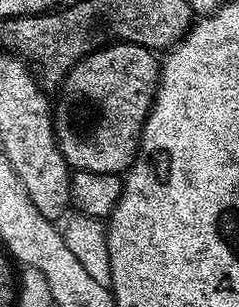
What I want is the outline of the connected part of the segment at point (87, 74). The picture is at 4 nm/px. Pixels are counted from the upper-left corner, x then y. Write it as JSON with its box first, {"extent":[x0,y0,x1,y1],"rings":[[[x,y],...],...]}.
{"extent":[53,41,160,175],"rings":[[[112,41],[112,46],[107,46],[104,50],[99,48],[92,49],[91,53],[85,55],[76,66],[67,73],[67,78],[61,87],[59,99],[53,102],[53,121],[55,124],[55,139],[61,148],[61,152],[65,156],[67,165],[72,171],[84,170],[85,172],[105,172],[106,174],[122,175],[131,169],[131,165],[135,162],[135,155],[139,152],[139,141],[143,135],[143,126],[147,123],[147,117],[151,111],[151,105],[155,103],[155,91],[159,84],[159,67],[160,59],[156,57],[152,51],[146,50],[143,46],[138,46],[132,42]]]}

